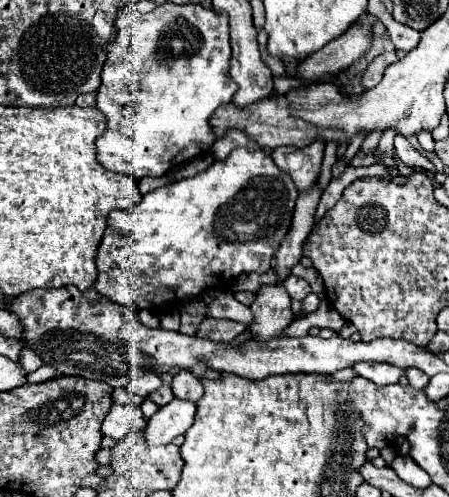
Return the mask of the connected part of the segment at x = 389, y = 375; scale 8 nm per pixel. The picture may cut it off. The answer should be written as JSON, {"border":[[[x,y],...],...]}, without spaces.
{"border":[[[360,361],[360,363],[350,365],[350,369],[356,375],[360,375],[364,379],[370,379],[376,385],[398,383],[398,379],[402,375],[402,369],[398,369],[394,365],[388,365],[388,363],[366,363],[366,361]]]}

